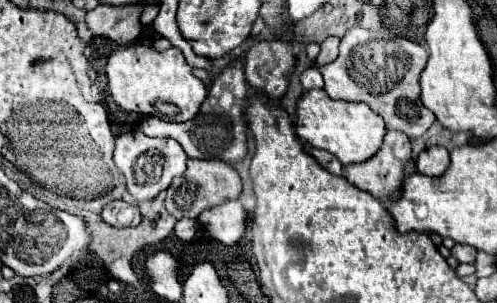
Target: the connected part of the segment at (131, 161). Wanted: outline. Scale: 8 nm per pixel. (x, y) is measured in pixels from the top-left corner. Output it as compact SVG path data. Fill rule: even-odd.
M141 131L123 133L117 137L115 153L113 153L115 165L127 179L127 189L137 201L149 201L157 197L159 191L167 189L173 181L173 177L185 173L187 153L183 147L169 137L147 137Z

